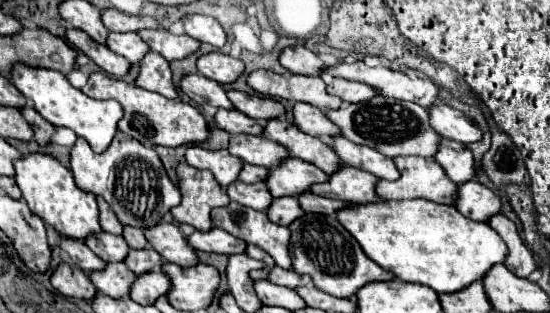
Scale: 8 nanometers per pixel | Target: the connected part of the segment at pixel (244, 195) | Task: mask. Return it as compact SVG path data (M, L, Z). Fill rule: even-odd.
M237 180L227 188L227 194L229 194L231 200L241 202L245 206L251 206L255 210L267 210L273 202L273 196L271 196L265 182L261 182L261 184L243 184L243 182Z

